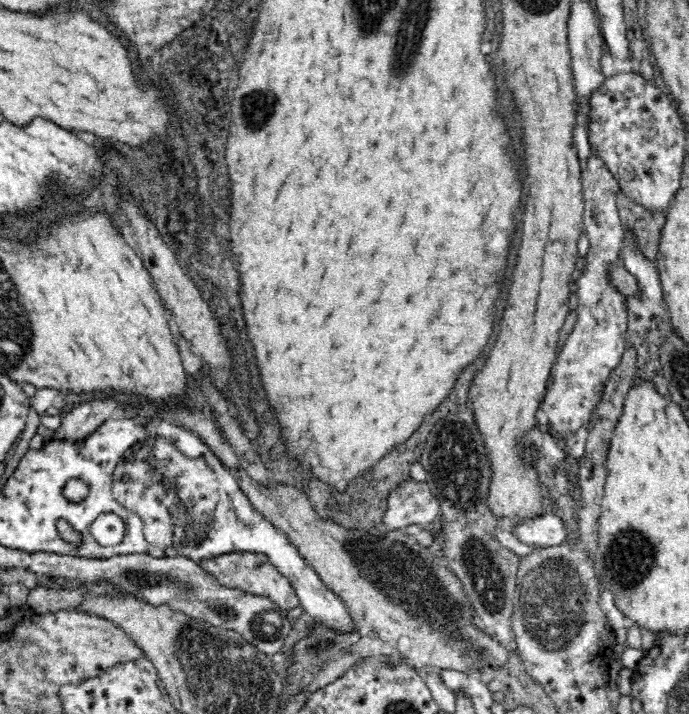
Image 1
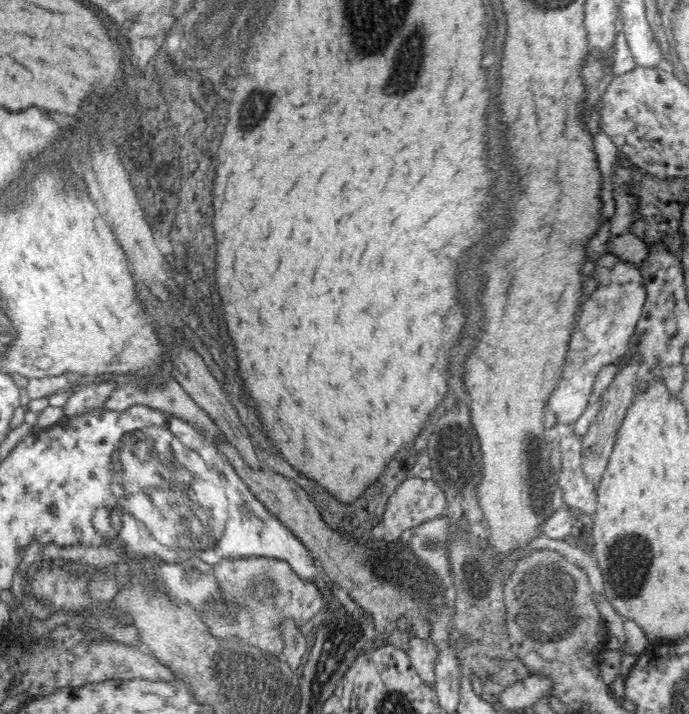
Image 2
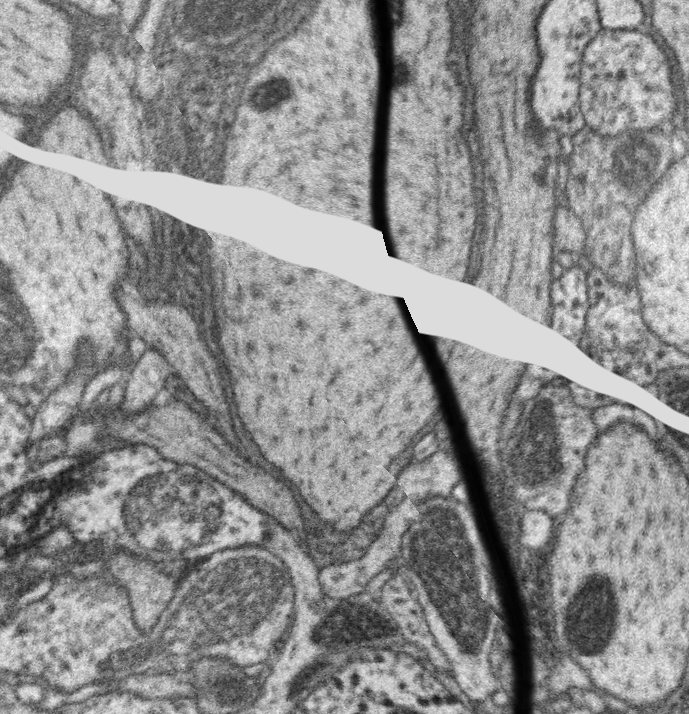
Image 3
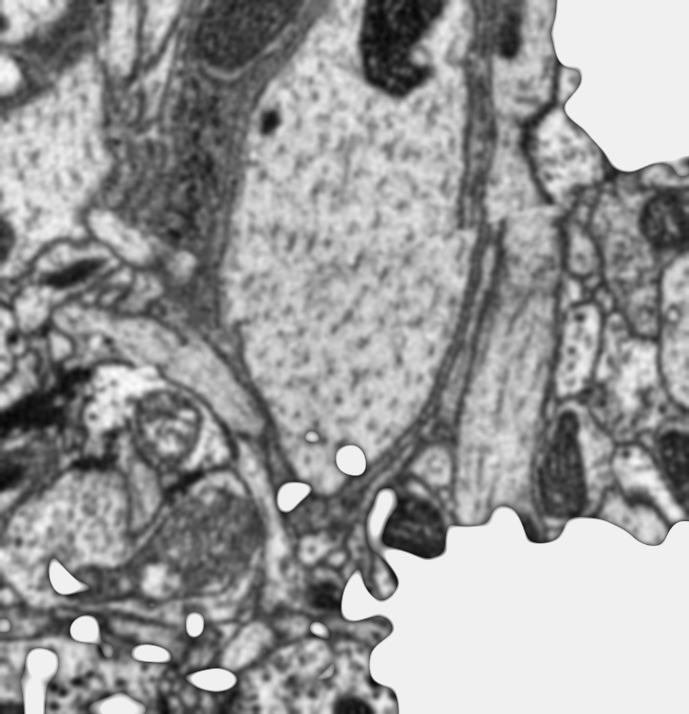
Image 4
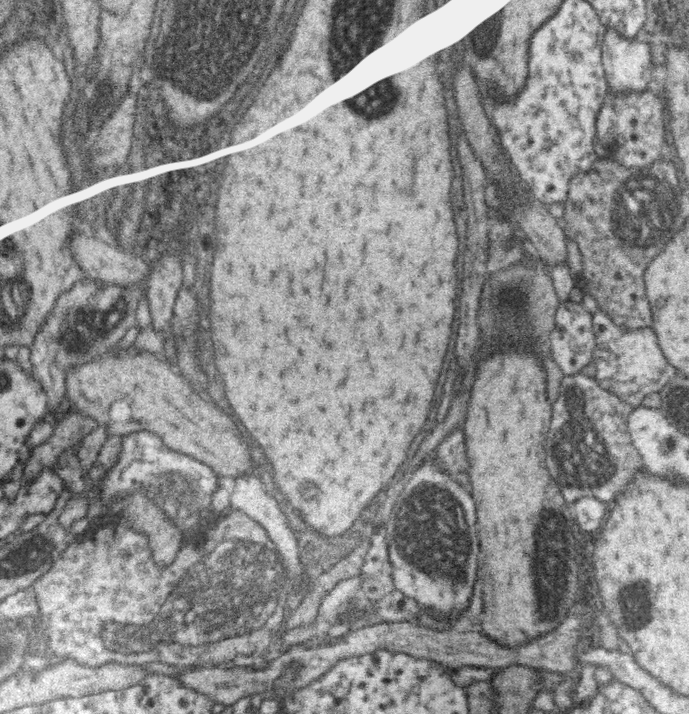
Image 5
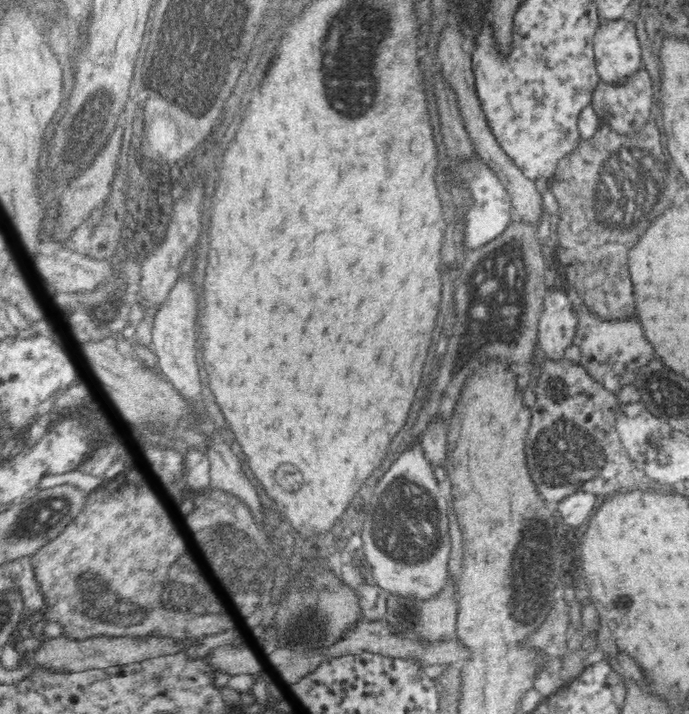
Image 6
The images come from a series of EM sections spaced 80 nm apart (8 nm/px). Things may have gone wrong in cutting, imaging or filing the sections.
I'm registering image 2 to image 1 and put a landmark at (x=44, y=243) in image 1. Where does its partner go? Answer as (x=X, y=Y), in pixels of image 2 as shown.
(x=31, y=255)

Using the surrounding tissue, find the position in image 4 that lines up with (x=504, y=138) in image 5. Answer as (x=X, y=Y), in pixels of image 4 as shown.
(x=514, y=138)

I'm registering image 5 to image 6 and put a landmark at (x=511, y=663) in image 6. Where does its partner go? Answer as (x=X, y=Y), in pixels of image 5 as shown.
(x=532, y=669)

